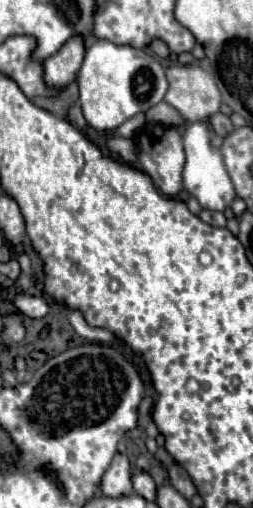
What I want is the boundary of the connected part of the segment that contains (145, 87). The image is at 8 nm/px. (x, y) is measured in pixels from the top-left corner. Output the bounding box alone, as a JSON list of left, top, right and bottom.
[78,39,168,131]

